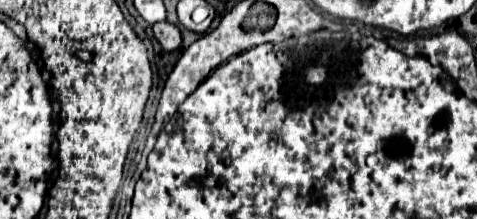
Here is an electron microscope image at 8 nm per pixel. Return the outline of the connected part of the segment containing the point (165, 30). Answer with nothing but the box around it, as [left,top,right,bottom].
[152,21,180,51]

